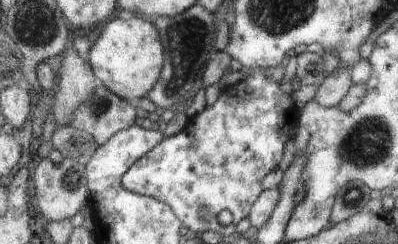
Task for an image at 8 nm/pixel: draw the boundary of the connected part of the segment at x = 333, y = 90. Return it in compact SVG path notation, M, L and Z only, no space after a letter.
M337 66L326 79L320 83L316 91L315 101L322 107L335 107L346 97L352 87L350 67Z

